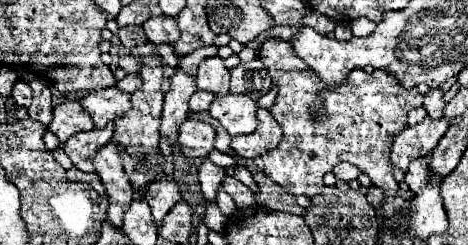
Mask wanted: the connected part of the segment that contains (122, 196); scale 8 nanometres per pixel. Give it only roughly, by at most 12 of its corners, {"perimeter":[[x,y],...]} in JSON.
{"perimeter":[[113,142],[95,156],[109,210],[107,220],[121,228],[133,200]]}

